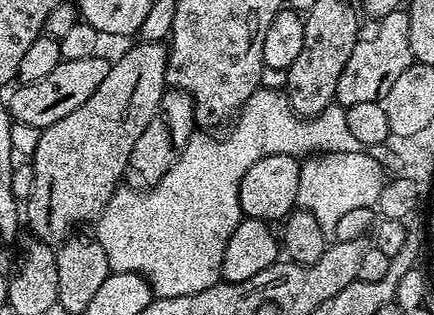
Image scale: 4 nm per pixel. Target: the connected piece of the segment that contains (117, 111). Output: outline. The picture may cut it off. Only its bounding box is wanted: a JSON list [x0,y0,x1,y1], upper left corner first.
[25,40,169,246]

